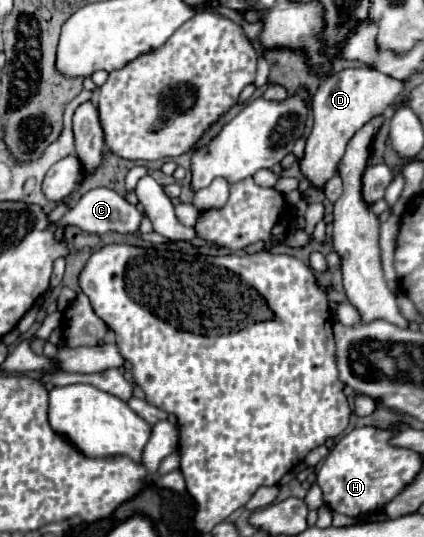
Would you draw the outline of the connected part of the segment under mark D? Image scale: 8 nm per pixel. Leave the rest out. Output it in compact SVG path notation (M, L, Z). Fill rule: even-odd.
M346 68L324 80L312 98L314 128L306 140L304 158L300 160L304 176L310 178L314 186L322 188L336 174L336 166L354 132L358 132L358 128L362 128L368 120L380 116L390 104L394 104L402 90L402 80L386 76L374 68Z

